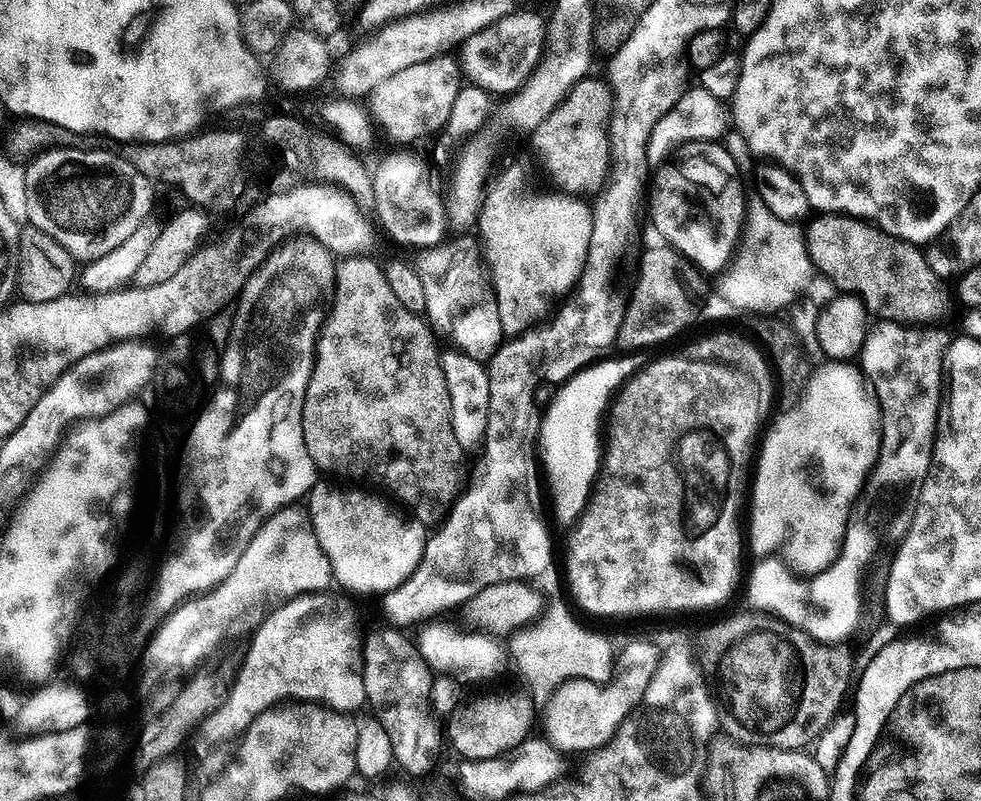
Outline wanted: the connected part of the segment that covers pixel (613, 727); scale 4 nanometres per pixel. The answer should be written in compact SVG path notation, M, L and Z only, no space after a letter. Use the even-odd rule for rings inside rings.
M628 672L628 680L624 680L624 684L617 684L616 688L611 688L608 683L580 679L569 680L560 685L545 709L548 739L565 754L590 754L608 744L623 721L620 716L624 716L624 708L630 702L632 688L636 688L636 684L632 684L632 672Z

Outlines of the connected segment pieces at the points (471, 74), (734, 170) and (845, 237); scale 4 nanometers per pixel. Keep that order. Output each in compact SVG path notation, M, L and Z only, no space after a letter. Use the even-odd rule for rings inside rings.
M515 10L465 41L459 49L458 60L469 85L476 85L486 93L504 98L518 91L533 77L540 60L545 56L547 39L544 16L540 17L536 12Z
M720 142L701 143L687 155L690 162L681 159L663 176L669 189L662 189L652 198L652 224L701 273L720 274L729 267L746 228L741 169Z
M834 212L816 214L807 221L804 241L817 273L841 293L856 296L873 317L924 326L939 321L936 319L948 304L940 289L941 277L930 270L924 252L915 244L881 232L867 220Z

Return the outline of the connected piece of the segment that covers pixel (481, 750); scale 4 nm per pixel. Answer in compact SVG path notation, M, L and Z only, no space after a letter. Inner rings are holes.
M522 692L474 700L451 716L448 738L461 759L489 760L507 755L529 737L536 706L530 694Z

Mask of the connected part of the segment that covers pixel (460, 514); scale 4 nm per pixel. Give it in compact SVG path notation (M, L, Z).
M580 298L578 302L573 305L567 305L565 302L559 305L559 308L554 315L547 322L541 323L539 326L533 326L527 332L522 332L513 335L511 338L505 339L500 345L500 348L493 353L491 360L487 361L486 367L488 370L488 381L490 382L490 410L488 411L488 421L486 422L486 430L484 431L484 438L482 441L482 449L484 453L480 456L480 461L476 464L476 469L471 469L470 479L467 481L466 487L461 491L456 503L452 505L452 511L444 517L442 523L435 529L436 532L427 537L424 542L424 554L419 557L416 565L416 573L409 576L406 582L402 582L397 588L396 596L416 596L416 604L450 604L454 610L459 609L461 605L468 602L472 597L482 591L480 584L444 584L444 580L448 580L448 576L460 576L460 572L473 573L476 572L476 580L495 580L496 583L506 582L507 580L521 580L532 582L536 579L535 576L540 576L552 564L552 532L548 529L550 526L549 517L544 517L544 512L540 509L540 486L542 490L542 472L538 467L538 441L540 438L540 422L542 417L541 405L536 405L536 391L539 390L543 384L552 384L552 386L559 386L565 381L571 379L576 372L581 368L585 368L595 361L598 361L607 353L607 348L610 349L615 345L616 335L618 334L618 326L620 320L604 320L604 312L602 306L596 312L598 306L588 308L588 300Z

